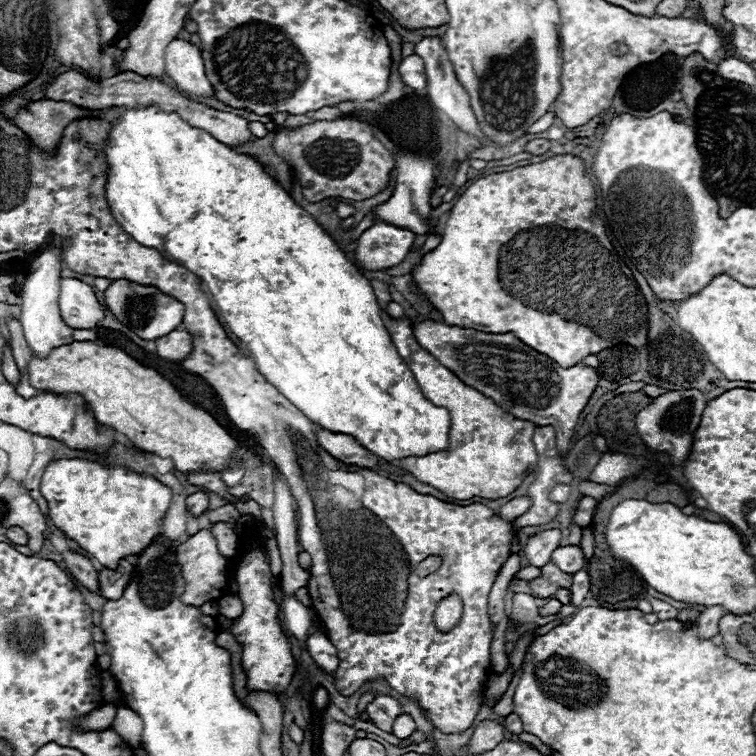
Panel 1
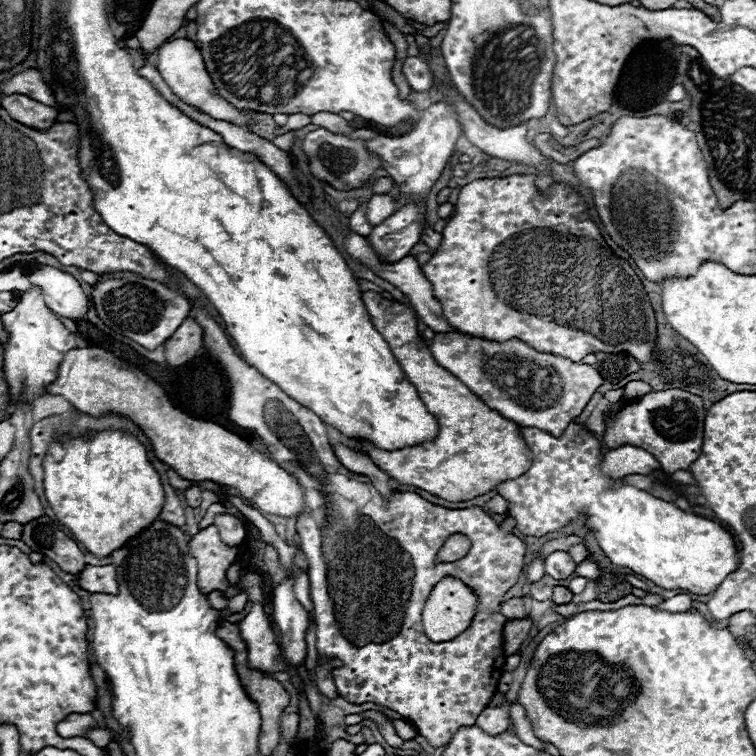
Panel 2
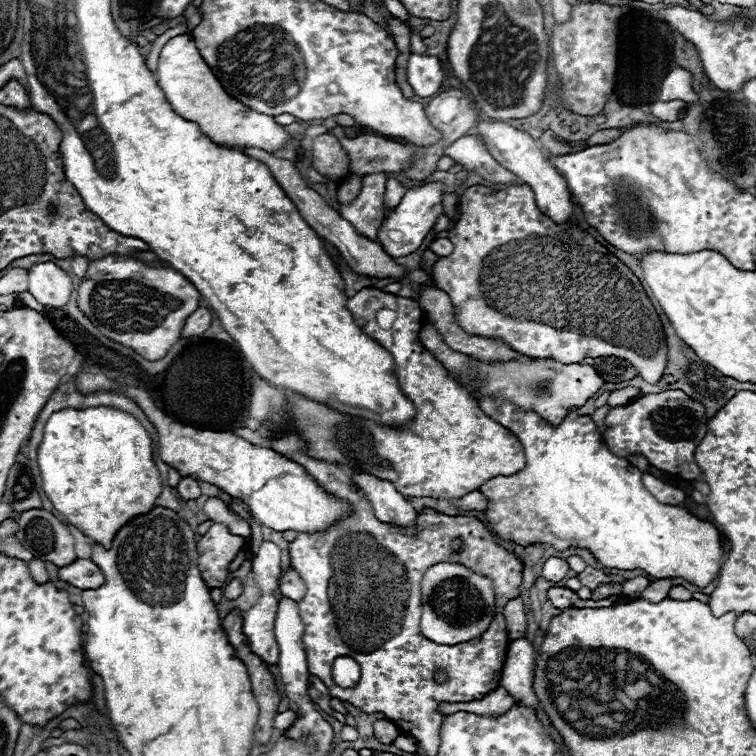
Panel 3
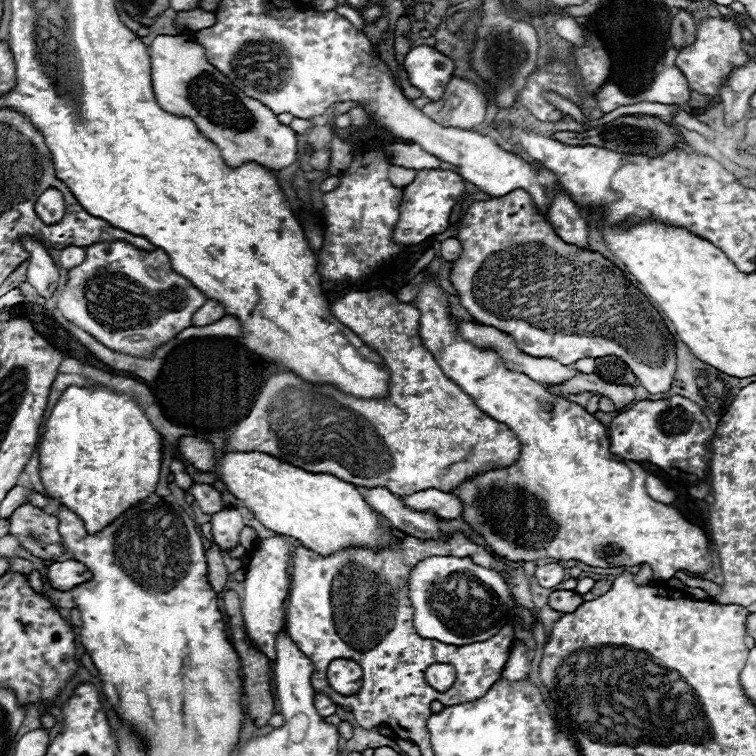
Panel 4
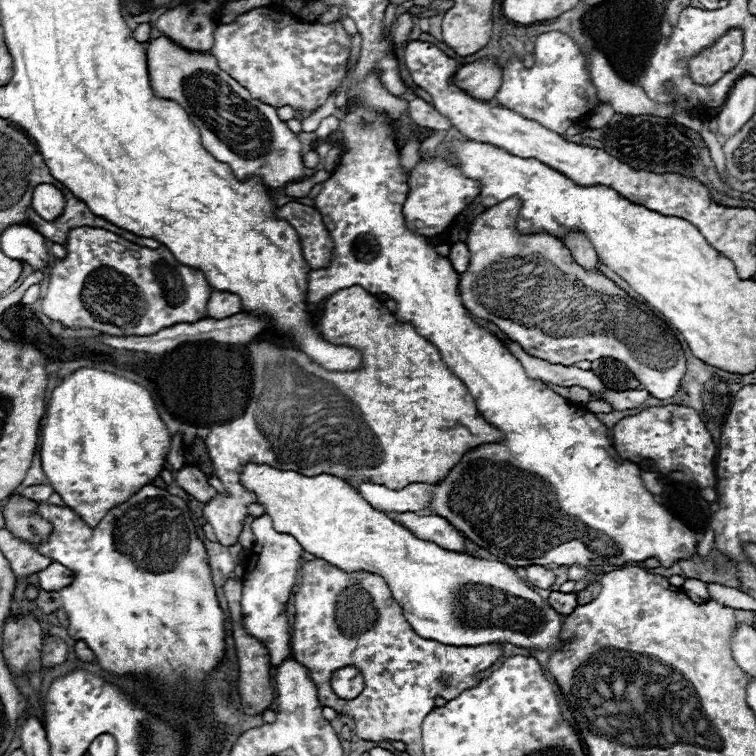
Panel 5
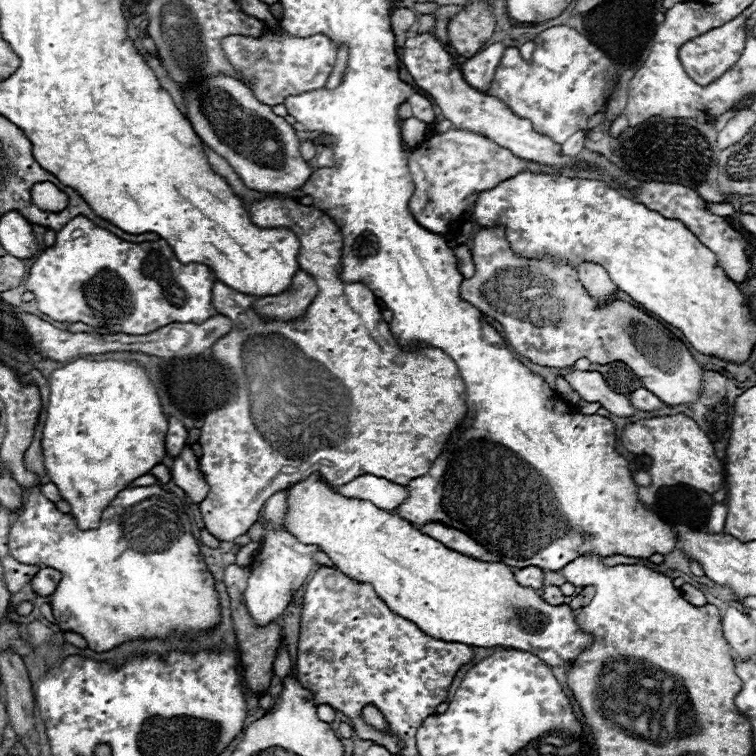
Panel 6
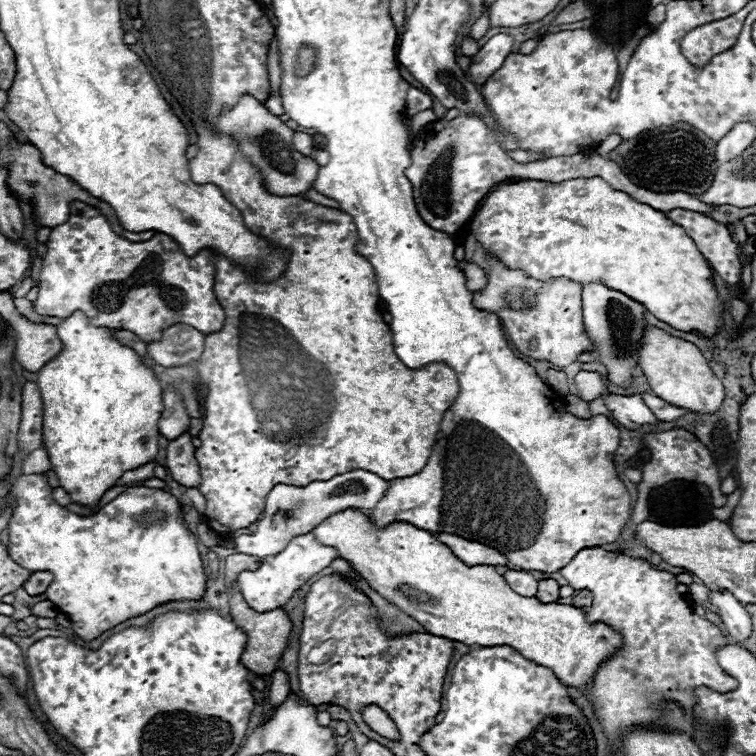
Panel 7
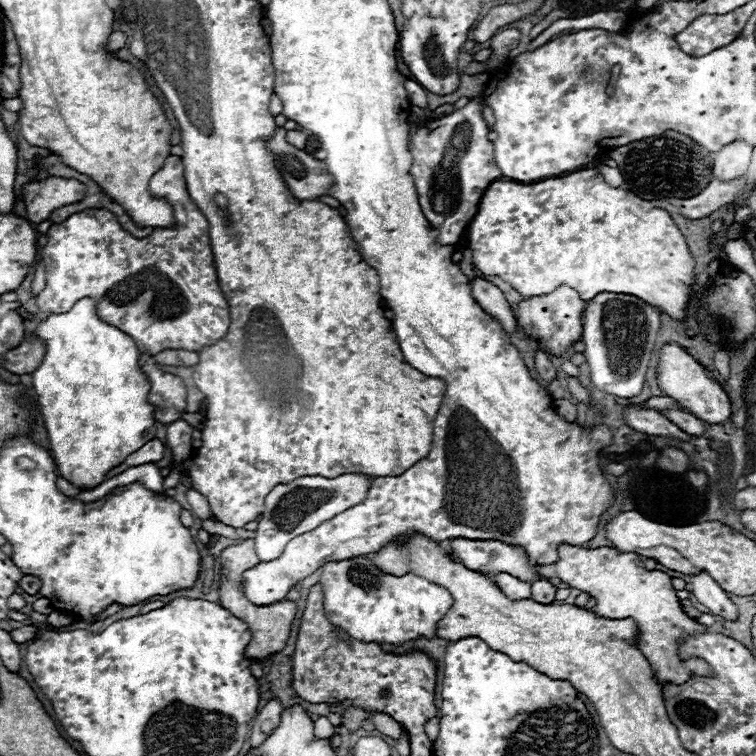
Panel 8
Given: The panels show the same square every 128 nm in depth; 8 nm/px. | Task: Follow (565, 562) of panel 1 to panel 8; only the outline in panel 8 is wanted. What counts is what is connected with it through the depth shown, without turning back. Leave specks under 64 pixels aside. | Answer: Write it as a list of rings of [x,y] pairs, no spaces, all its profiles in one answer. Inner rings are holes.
[[[498,572],[494,576],[494,582],[500,586],[500,590],[512,598],[512,600],[526,600],[532,596],[532,584],[530,582],[522,582],[510,574],[504,574],[504,572]]]

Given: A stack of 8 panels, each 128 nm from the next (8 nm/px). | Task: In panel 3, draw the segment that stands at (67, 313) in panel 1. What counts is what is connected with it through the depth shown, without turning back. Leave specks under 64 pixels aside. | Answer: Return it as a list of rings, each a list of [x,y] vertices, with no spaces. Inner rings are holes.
[[[40,262],[28,270],[28,292],[42,306],[66,306],[70,302],[72,290],[72,278],[54,262]]]

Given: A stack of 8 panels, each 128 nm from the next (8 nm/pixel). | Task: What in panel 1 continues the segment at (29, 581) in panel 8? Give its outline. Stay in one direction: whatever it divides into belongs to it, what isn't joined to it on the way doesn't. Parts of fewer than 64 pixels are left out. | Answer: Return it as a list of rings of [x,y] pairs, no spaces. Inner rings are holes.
[[[122,560],[116,570],[104,568],[104,570],[98,574],[102,596],[108,598],[108,600],[118,600],[118,598],[122,596],[124,588],[128,586],[132,574],[134,574],[134,566],[132,566],[130,562],[126,562],[126,560]]]

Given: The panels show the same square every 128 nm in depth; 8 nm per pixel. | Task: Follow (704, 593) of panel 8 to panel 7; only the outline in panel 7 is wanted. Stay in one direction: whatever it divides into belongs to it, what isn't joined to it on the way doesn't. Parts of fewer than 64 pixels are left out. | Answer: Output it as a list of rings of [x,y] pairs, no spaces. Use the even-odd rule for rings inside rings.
[[[712,592],[712,602],[720,610],[720,618],[734,644],[744,644],[752,634],[752,620],[746,608],[730,592]]]

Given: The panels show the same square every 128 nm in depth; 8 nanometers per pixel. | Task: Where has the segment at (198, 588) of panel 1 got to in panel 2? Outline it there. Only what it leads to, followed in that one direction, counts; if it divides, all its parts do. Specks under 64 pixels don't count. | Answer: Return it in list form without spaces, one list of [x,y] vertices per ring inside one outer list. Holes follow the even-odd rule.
[[[208,526],[192,536],[188,542],[192,556],[198,564],[198,588],[202,594],[214,590],[224,592],[228,588],[226,570],[236,560],[238,548],[230,548],[220,540],[220,534],[214,526]]]

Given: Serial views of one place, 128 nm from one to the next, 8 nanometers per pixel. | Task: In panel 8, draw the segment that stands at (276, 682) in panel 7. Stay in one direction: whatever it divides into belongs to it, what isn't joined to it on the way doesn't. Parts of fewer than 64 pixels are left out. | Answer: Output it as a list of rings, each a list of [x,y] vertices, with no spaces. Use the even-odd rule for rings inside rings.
[[[272,698],[256,716],[254,726],[252,726],[252,734],[250,734],[250,744],[252,746],[260,746],[270,734],[272,730],[280,724],[280,714],[282,714],[282,704],[278,698]]]

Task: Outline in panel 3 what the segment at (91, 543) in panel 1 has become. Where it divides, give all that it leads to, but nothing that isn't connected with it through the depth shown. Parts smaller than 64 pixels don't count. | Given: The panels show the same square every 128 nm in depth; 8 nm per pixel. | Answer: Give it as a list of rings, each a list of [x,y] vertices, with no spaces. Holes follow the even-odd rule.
[[[114,408],[62,410],[54,412],[44,428],[44,438],[38,448],[38,466],[42,474],[42,488],[54,508],[94,544],[112,546],[116,532],[132,518],[150,512],[162,492],[162,478],[152,460],[152,440],[144,426],[130,414]]]

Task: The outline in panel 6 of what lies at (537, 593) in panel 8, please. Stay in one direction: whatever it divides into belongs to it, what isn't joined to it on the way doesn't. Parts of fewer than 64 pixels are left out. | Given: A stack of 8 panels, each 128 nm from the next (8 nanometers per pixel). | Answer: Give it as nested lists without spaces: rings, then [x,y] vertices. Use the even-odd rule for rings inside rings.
[[[548,586],[548,588],[544,590],[542,598],[548,600],[548,604],[552,604],[552,606],[560,606],[560,604],[564,604],[564,598],[566,598],[566,596],[560,592],[558,586]]]

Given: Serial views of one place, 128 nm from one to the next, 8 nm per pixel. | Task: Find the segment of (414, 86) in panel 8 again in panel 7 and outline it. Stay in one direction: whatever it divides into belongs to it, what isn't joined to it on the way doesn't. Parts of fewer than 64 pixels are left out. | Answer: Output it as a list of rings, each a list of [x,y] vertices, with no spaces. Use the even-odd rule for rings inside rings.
[[[410,88],[408,96],[406,96],[406,114],[414,116],[414,114],[428,110],[428,108],[432,108],[432,98],[418,88]]]

